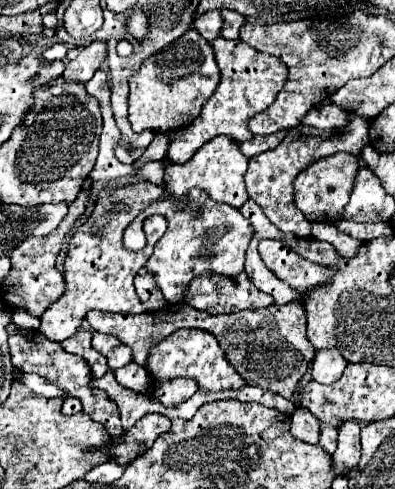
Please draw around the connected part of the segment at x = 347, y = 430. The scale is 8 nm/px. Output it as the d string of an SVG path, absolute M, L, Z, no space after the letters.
M347 420L339 428L339 446L333 454L335 472L351 470L351 468L355 468L355 462L359 462L359 458L361 458L359 430L361 430L361 426L355 420Z

